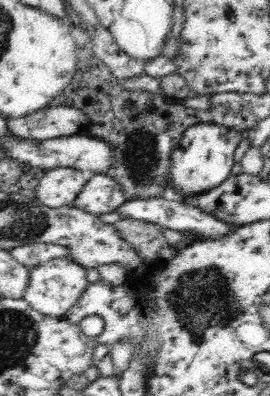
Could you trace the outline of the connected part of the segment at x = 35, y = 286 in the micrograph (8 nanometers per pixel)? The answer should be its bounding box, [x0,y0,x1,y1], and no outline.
[23,258,89,318]

